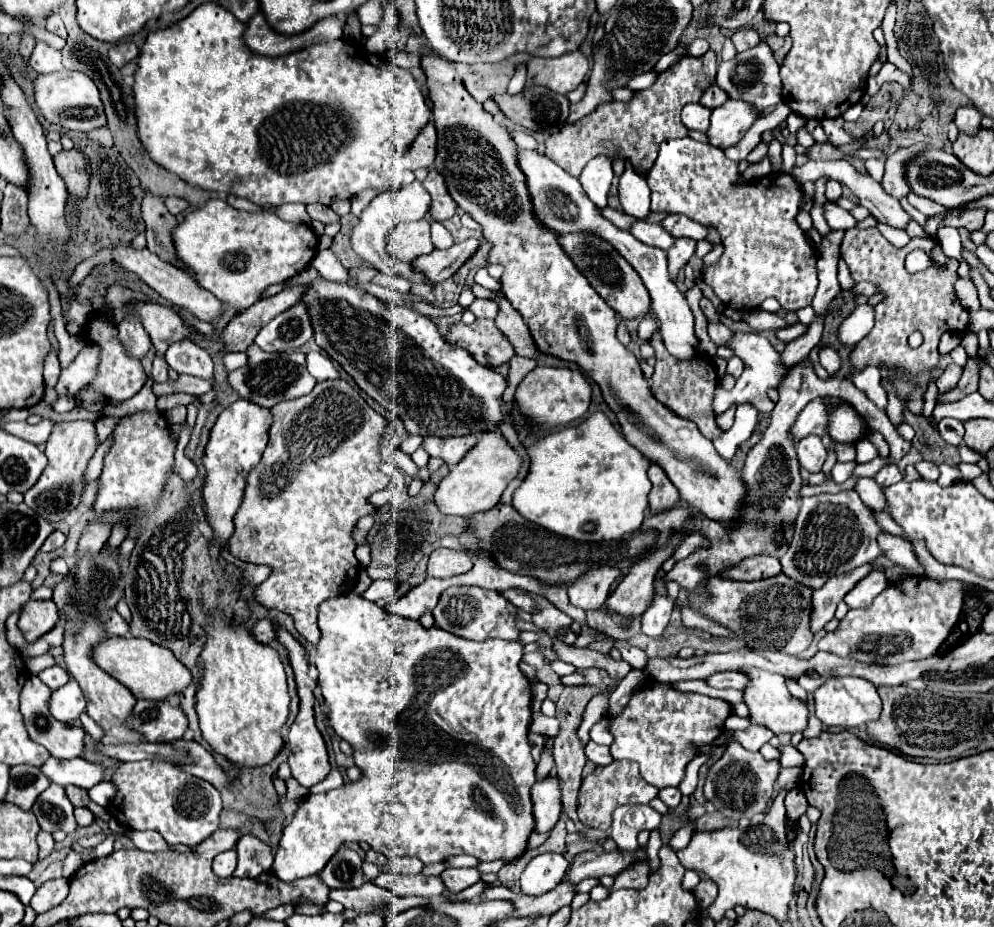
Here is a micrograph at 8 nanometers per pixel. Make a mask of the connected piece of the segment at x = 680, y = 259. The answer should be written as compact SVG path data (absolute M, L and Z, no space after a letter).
M688 237L676 239L676 243L670 247L670 251L668 251L668 263L670 263L670 275L672 275L672 279L676 279L678 269L684 267L688 263L688 259L694 255L694 249L696 249L696 241L688 239Z

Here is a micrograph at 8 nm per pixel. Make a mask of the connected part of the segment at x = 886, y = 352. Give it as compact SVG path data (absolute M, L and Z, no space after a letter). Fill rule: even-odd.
M876 227L870 229L848 229L844 233L842 245L840 245L842 257L850 269L850 275L856 283L868 281L876 285L876 291L882 293L886 299L880 301L874 307L876 325L874 329L854 347L850 353L850 365L852 371L848 379L864 371L866 367L886 367L896 371L906 371L910 377L916 377L920 373L930 373L938 365L938 341L944 335L944 331L952 331L956 335L968 333L968 309L962 307L954 283L958 279L958 259L950 259L944 255L940 243L936 237L914 237L910 243L902 249L888 243ZM924 249L930 259L936 265L942 265L944 269L928 269L916 275L910 275L904 267L904 259L910 251ZM912 331L920 331L924 335L924 343L918 349L908 347L908 335Z

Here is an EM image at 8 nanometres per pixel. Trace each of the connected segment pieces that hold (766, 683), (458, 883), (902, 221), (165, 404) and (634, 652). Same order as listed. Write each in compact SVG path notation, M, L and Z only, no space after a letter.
M740 669L740 671L750 677L750 683L744 689L744 703L750 709L752 723L766 725L776 735L780 733L794 735L794 733L802 733L808 727L808 707L802 699L796 699L794 695L790 695L790 691L786 689L786 679L782 675L766 673L758 669Z
M444 869L440 879L444 881L450 893L460 893L466 887L480 881L480 871L478 869Z
M836 159L830 161L823 160L808 160L802 166L796 166L792 171L792 177L798 181L798 183L806 183L806 181L812 181L812 179L820 179L820 177L828 177L828 179L836 179L840 183L844 183L858 199L860 199L860 205L866 207L880 223L886 223L886 225L892 225L892 227L898 227L898 229L904 229L906 223L910 221L910 215L902 209L900 201L896 197L892 197L890 193L884 191L884 187L874 181L870 175L866 173L860 173L852 163L848 163L846 159Z
M177 393L171 395L165 395L162 397L157 398L157 408L160 409L162 412L172 409L176 405L184 405L187 406L188 404L192 403L193 401L200 401L198 397L194 397L190 394L186 393Z
M617 641L614 644L617 648L622 658L627 661L633 669L643 670L647 664L648 657L645 653L639 653L639 649L631 647L626 641Z

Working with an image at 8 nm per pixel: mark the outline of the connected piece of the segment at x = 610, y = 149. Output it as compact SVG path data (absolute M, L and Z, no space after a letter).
M708 51L702 57L680 57L668 71L660 73L652 87L636 91L630 101L608 101L600 103L590 115L576 123L566 123L558 133L550 135L546 141L546 155L558 163L564 171L580 177L584 165L604 155L610 161L628 161L638 175L646 175L656 161L656 151L666 139L688 137L688 127L680 121L680 111L684 105L700 101L704 91L716 79L716 53Z

